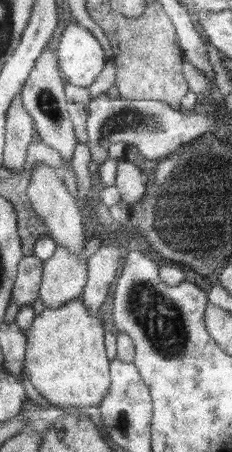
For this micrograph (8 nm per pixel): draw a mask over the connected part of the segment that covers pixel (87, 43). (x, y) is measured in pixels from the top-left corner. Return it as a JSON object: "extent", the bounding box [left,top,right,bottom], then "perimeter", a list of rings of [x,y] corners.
{"extent":[56,23,109,87],"perimeter":[[[79,23],[67,26],[56,49],[68,84],[79,87],[94,85],[109,61],[97,35]]]}

